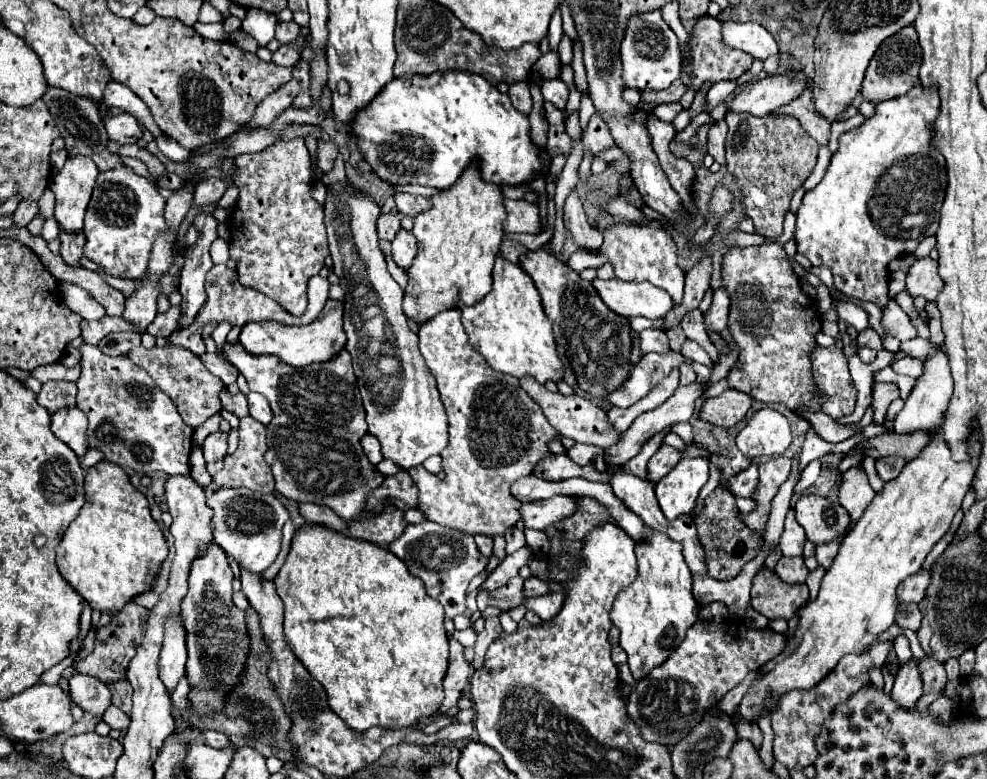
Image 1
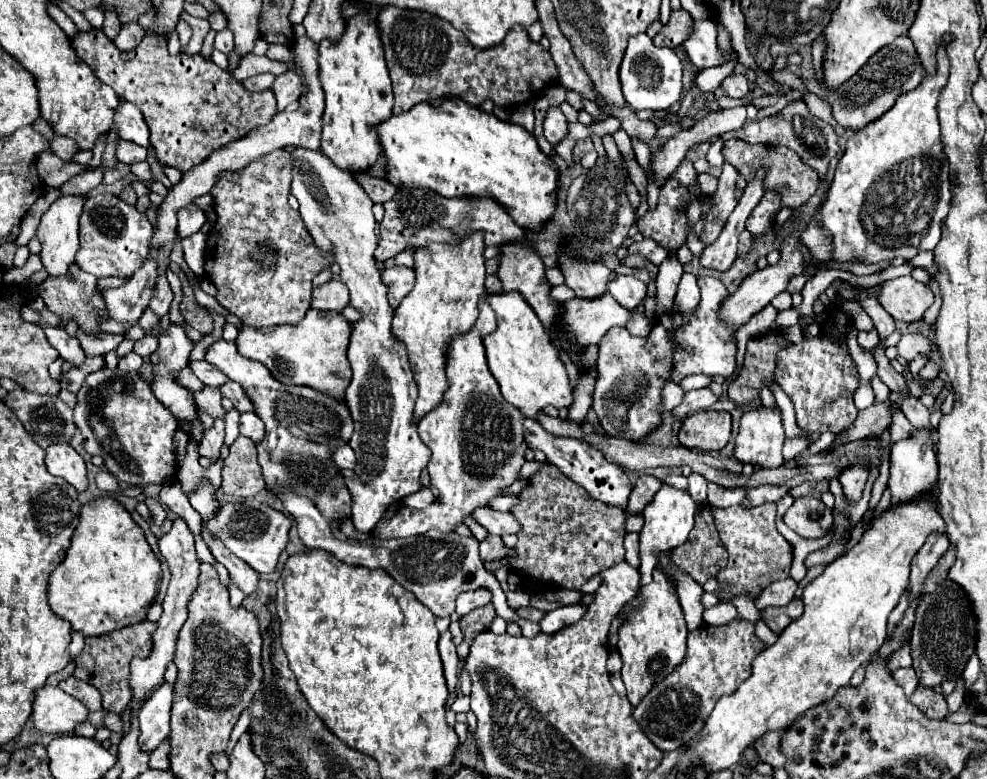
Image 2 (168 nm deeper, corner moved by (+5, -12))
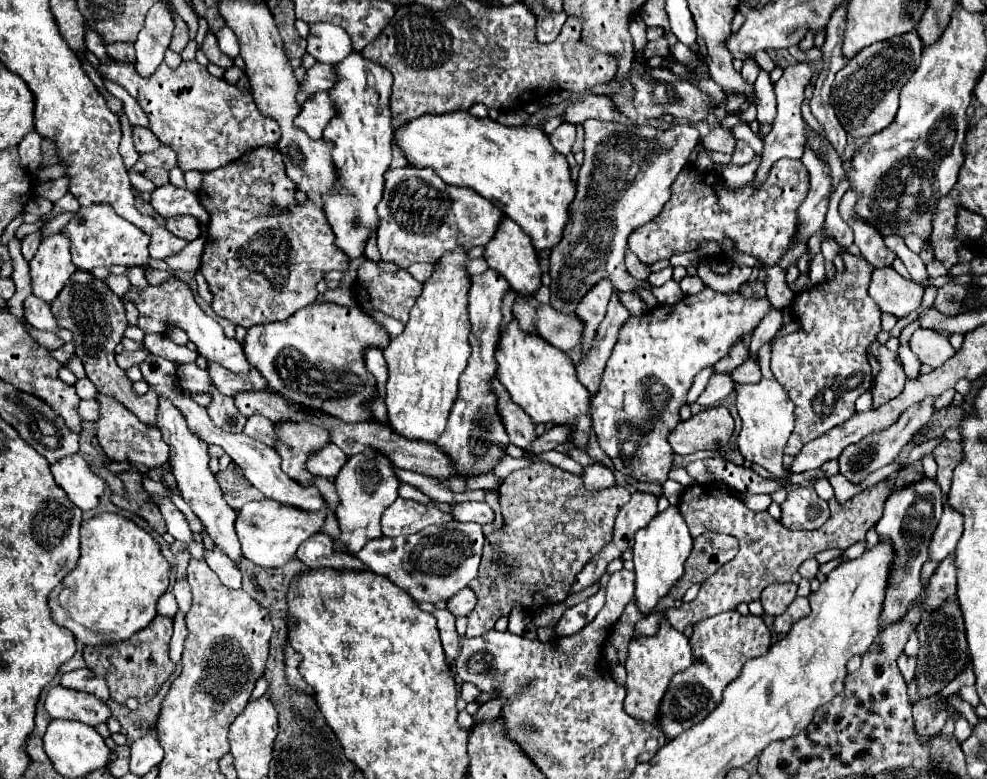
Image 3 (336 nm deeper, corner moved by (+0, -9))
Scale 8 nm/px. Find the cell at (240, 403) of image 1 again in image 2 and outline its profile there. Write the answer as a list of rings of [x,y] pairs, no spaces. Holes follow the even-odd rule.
[[[204,387],[198,395],[196,395],[196,401],[198,401],[198,407],[200,409],[204,409],[204,411],[208,411],[212,417],[218,417],[218,415],[222,415],[222,417],[226,417],[226,409],[222,407],[222,399],[218,399],[218,391],[216,389],[212,389],[212,387]]]

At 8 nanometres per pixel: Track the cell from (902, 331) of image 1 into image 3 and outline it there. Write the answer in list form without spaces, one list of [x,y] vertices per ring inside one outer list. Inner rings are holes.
[[[919,328],[913,338],[911,338],[911,350],[917,354],[917,358],[931,366],[931,368],[939,368],[943,366],[951,354],[955,354],[955,348],[949,344],[949,340],[945,336],[941,336],[935,330],[925,330]]]

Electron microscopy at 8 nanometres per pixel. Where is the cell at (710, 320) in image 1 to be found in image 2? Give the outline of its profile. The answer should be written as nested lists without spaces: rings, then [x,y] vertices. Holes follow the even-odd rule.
[[[790,235],[784,243],[782,243],[782,259],[778,265],[768,265],[764,269],[758,269],[756,273],[748,275],[744,279],[744,283],[738,287],[738,291],[734,291],[732,295],[728,295],[724,301],[722,301],[722,307],[718,311],[718,317],[720,321],[730,329],[730,331],[736,331],[738,327],[746,325],[750,321],[750,317],[754,313],[758,313],[760,309],[764,309],[778,293],[786,291],[786,285],[792,277],[800,275],[802,273],[802,253],[800,253],[800,237],[798,235]]]

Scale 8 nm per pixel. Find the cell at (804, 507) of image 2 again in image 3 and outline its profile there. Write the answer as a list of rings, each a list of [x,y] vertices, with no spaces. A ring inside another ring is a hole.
[[[797,486],[793,490],[787,492],[785,502],[781,504],[781,524],[789,530],[817,530],[819,526],[823,526],[829,518],[829,506],[825,500],[821,500],[813,486]]]

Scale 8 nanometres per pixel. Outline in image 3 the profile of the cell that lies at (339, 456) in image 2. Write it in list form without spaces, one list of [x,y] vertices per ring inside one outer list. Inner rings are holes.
[[[327,444],[323,446],[319,452],[313,452],[307,458],[307,470],[313,476],[321,476],[321,478],[335,478],[339,468],[347,462],[347,456],[343,454],[343,450],[339,450],[335,444]]]

